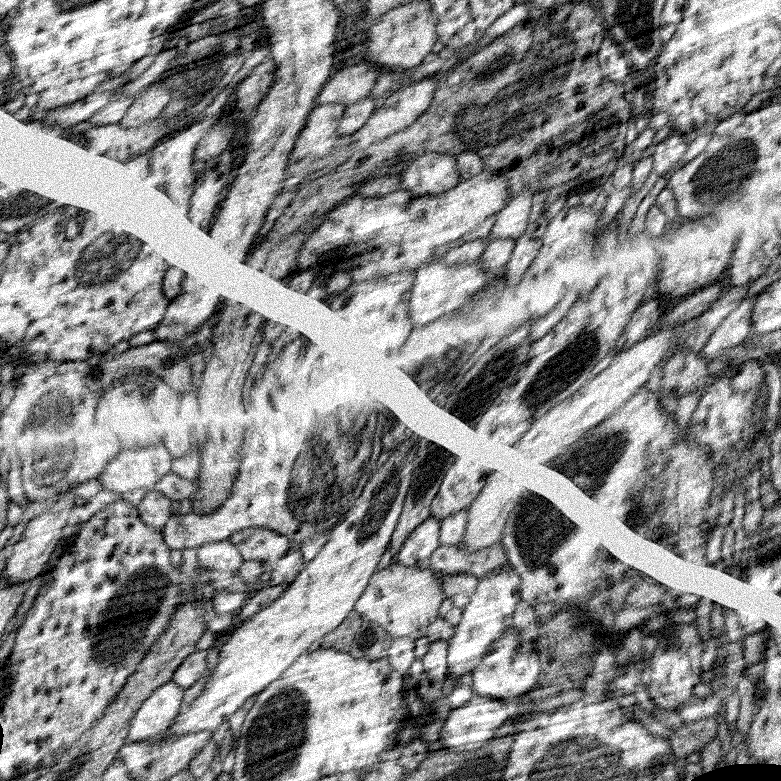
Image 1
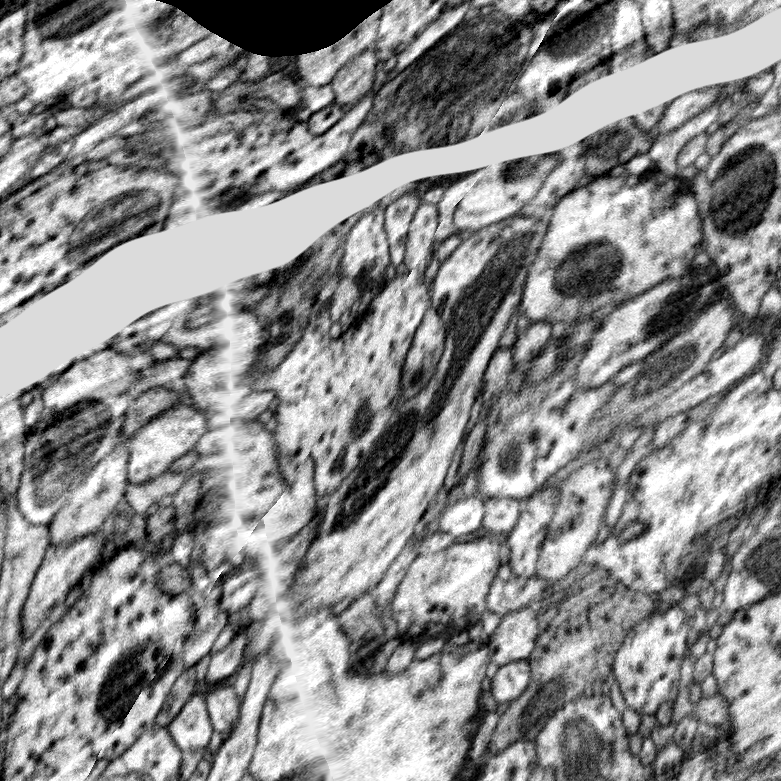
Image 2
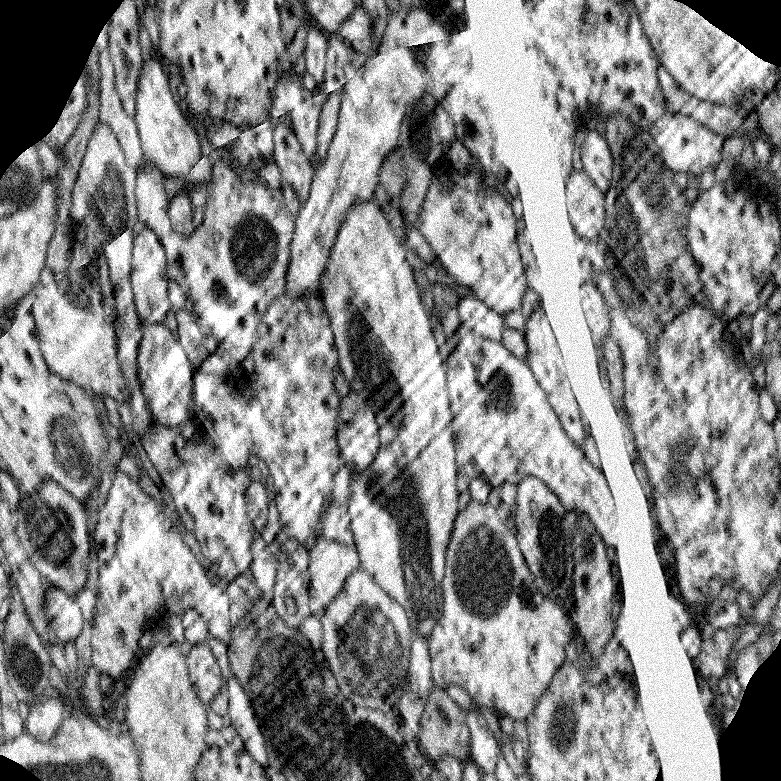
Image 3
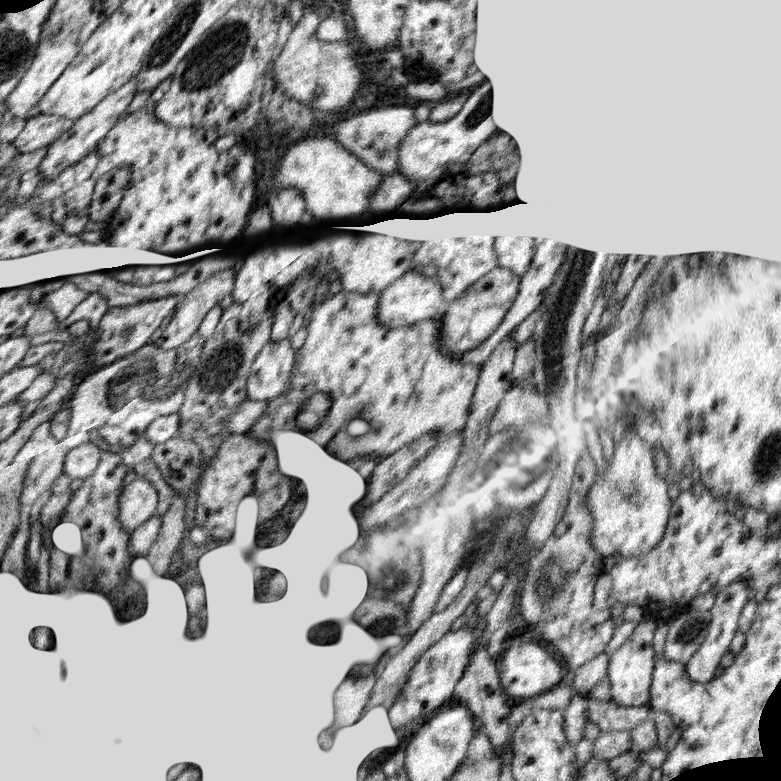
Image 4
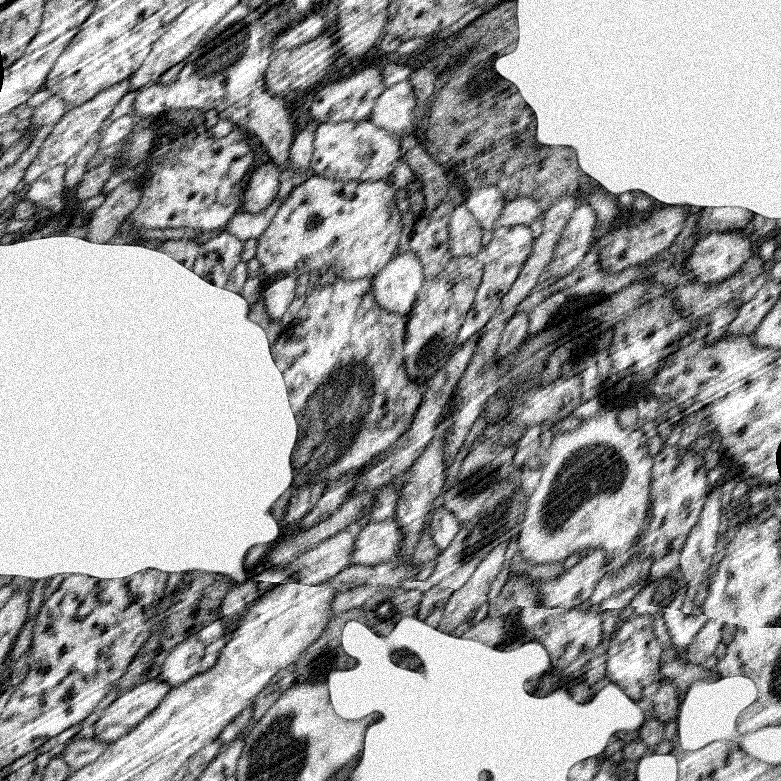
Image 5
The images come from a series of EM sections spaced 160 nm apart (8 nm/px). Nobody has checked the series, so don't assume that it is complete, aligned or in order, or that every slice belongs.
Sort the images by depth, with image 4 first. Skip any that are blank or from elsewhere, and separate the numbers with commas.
4, 5, 1, 2, 3

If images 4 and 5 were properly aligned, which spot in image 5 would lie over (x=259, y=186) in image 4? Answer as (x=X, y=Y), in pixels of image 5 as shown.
(x=267, y=154)

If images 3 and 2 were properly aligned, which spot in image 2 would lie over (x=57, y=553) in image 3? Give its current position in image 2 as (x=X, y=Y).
(x=164, y=134)

